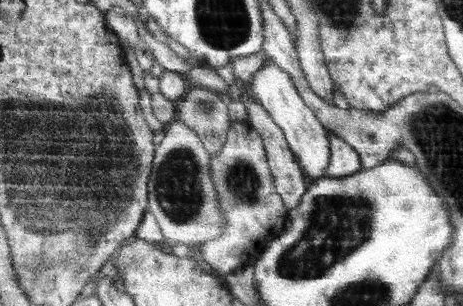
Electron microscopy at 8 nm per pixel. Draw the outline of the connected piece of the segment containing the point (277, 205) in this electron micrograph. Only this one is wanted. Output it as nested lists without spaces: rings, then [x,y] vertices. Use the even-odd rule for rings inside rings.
[[[237,121],[231,123],[227,137],[224,148],[211,160],[212,180],[227,225],[221,237],[199,245],[205,261],[224,277],[247,264],[254,266],[268,243],[285,229],[291,210],[277,192],[262,136],[248,121]]]

